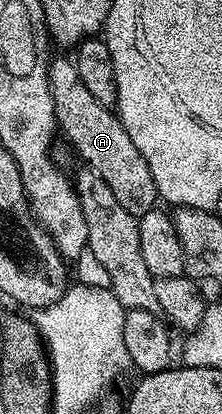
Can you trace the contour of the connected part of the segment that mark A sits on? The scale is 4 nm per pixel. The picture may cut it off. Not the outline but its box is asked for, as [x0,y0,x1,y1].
[47,59,159,216]

